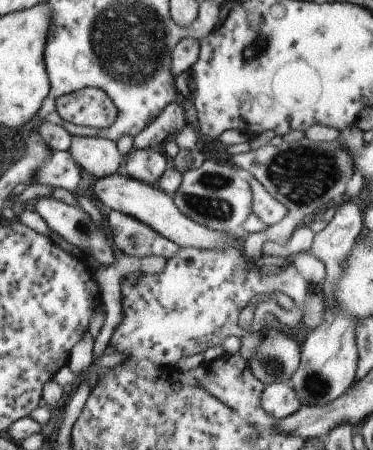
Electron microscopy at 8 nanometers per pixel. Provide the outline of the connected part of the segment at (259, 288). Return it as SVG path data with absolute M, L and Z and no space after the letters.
M184 247L176 257L169 260L169 266L165 272L159 274L133 273L127 276L123 283L126 313L112 340L112 345L117 347L117 351L93 360L94 364L102 371L101 375L104 371L124 362L134 367L145 361L153 361L159 366L175 366L187 356L205 354L214 346L222 345L229 336L241 338L245 333L245 329L239 326L239 314L249 302L257 304L254 311L254 320L250 328L253 330L252 333L257 333L260 338L263 338L273 329L269 327L267 320L265 320L267 314L275 316L281 324L293 327L300 324L307 293L318 289L307 283L293 264L289 265L285 272L279 275L261 276L260 268L255 263L245 260L240 251L237 248L212 251Z

